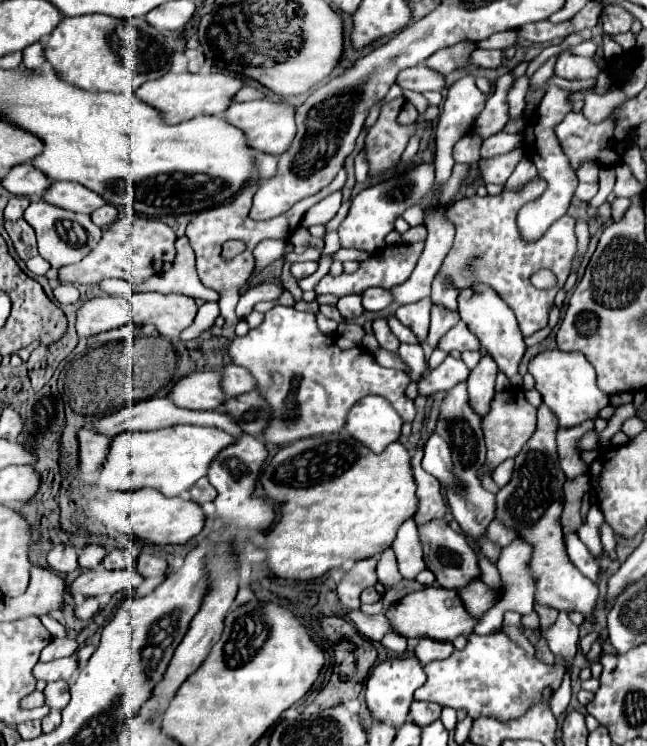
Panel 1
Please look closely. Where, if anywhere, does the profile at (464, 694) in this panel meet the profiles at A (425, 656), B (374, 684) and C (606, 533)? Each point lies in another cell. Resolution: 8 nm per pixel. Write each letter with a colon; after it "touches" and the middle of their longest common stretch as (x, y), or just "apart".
A: touches (440, 659)
B: touches (423, 683)
C: apart

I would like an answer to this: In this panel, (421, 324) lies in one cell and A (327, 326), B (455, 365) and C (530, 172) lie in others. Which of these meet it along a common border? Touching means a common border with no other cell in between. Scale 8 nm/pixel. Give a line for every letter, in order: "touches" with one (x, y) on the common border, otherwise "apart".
A: apart
B: apart
C: apart

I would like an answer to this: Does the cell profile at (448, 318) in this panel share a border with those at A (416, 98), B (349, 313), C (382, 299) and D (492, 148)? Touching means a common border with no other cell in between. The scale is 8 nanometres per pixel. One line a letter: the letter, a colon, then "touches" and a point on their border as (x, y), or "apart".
A: apart
B: apart
C: apart
D: apart

